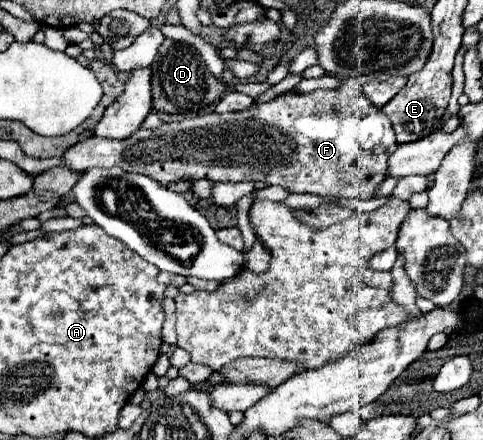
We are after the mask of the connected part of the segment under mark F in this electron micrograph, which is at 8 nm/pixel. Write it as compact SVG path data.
M345 78L341 82L339 88L335 90L315 90L309 94L281 94L279 98L273 98L269 102L263 104L253 104L253 108L241 110L241 112L229 112L229 114L205 114L205 116L195 116L189 120L179 120L179 122L165 122L155 130L137 130L135 134L131 134L125 140L111 140L111 138L85 138L81 142L77 142L73 148L69 148L63 158L65 158L65 166L73 168L73 170L89 170L89 168L113 168L119 166L123 172L135 172L135 174L143 174L149 176L161 184L169 184L169 182L179 182L179 180L201 180L207 178L213 184L217 182L265 182L269 186L281 186L289 192L295 194L313 194L319 196L323 200L337 200L337 198L359 198L359 200L371 200L377 194L377 188L381 186L381 182L387 178L387 162L389 156L393 154L393 148L397 148L397 140L395 140L395 132L393 126L389 122L389 118L385 116L385 112L381 108L377 108L363 92L363 84L361 80L355 78Z

